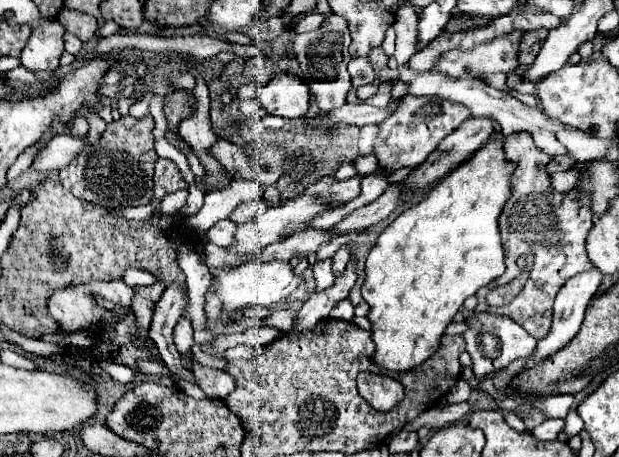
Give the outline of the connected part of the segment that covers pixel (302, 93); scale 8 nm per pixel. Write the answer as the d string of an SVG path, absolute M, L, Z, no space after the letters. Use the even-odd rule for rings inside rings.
M277 74L257 90L257 96L267 114L285 120L297 120L309 110L309 86L303 78L293 74Z

